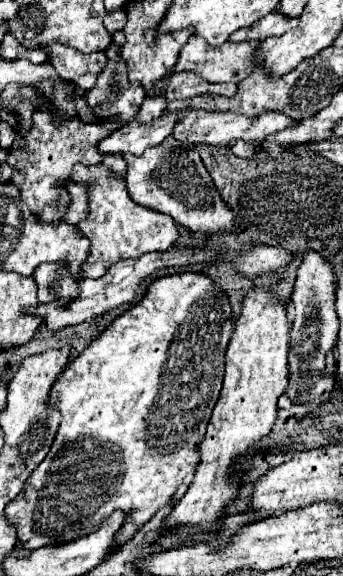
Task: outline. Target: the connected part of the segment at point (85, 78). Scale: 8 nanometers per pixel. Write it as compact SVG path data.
M52 44L48 52L48 62L64 80L74 82L82 90L92 90L98 74L108 64L108 56L104 52L80 54L64 44Z

